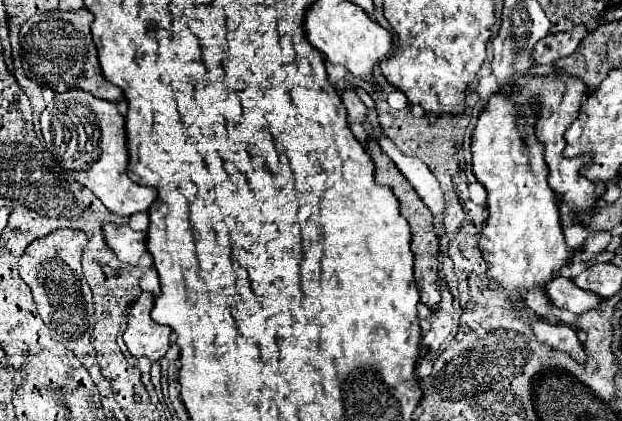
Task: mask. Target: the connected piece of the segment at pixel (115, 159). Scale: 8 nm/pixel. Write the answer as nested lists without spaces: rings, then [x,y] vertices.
[[[68,90],[64,94],[56,94],[54,102],[46,106],[40,116],[40,126],[44,142],[50,148],[58,148],[60,142],[68,144],[68,140],[76,140],[76,134],[80,134],[78,138],[84,144],[80,156],[76,146],[74,154],[64,152],[64,156],[56,160],[64,162],[64,166],[68,166],[66,170],[72,172],[76,182],[90,188],[110,212],[118,216],[132,216],[136,212],[148,212],[150,206],[156,202],[156,188],[140,186],[128,178],[128,142],[124,134],[126,122],[116,110],[116,104],[100,100],[84,90]]]

